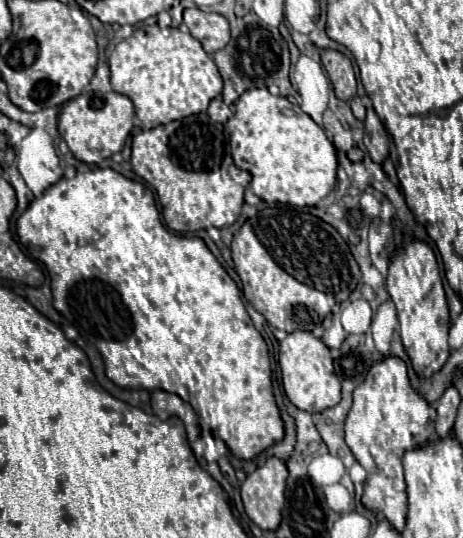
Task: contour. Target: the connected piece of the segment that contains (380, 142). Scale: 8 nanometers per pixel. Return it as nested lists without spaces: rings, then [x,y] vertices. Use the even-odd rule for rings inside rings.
[[[369,106],[367,108],[367,118],[365,118],[365,138],[363,138],[365,146],[367,146],[367,152],[369,156],[375,160],[375,162],[383,162],[387,156],[389,156],[389,136],[387,136],[387,130],[383,126],[383,122],[379,120],[377,112]]]

